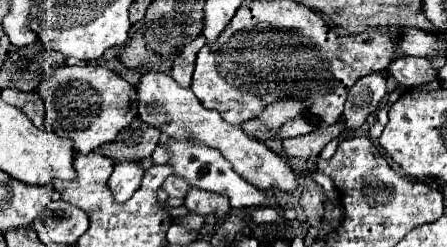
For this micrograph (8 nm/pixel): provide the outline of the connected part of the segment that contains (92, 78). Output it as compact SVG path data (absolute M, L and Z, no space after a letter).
M63 66L47 74L39 86L45 100L47 130L59 138L69 138L79 154L89 154L99 146L113 142L117 134L137 118L135 88L103 66Z

